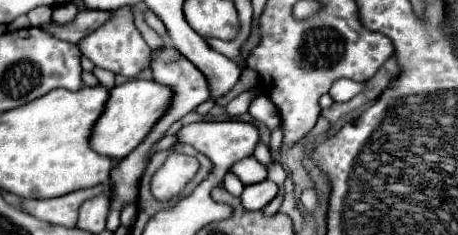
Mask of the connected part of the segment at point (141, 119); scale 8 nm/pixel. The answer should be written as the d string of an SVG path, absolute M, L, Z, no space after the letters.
M129 80L121 86L111 88L103 114L93 124L93 132L89 136L91 150L113 160L125 158L149 134L153 124L161 118L165 106L169 106L169 100L171 100L169 90L157 84L155 80Z

